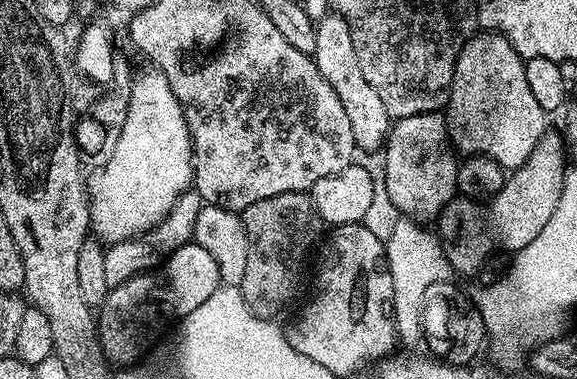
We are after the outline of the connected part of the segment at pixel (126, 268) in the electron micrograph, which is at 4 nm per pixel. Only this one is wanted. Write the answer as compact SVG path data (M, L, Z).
M193 188L178 198L177 204L168 212L151 230L146 233L127 238L108 245L105 248L104 275L108 289L116 287L137 273L148 273L162 265L164 259L171 255L177 248L192 241L195 232L197 215L203 205L202 198Z

